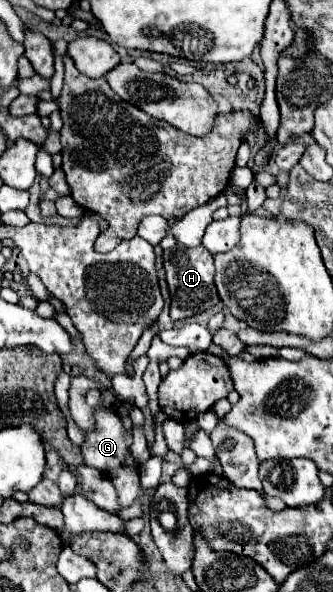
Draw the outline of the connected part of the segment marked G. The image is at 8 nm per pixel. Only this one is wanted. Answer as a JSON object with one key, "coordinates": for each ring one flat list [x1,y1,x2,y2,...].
{"coordinates":[[90,389,86,393,86,403,94,409,94,415,96,415,96,429,94,431,84,431,86,435,86,443,82,445,82,455,84,455,84,461,86,465,90,467,96,467,104,473,110,475,118,495,120,495,120,505,122,509,126,509,128,505,132,505,136,499,142,501,142,505,146,505,150,499,152,499,152,489,144,491,140,489,140,479,138,479,138,469,136,469,136,461,130,453,130,445,132,445,132,433,124,429,120,417,116,415,116,411,104,411,104,409,98,409,98,403,100,403,100,391,98,389]]}

